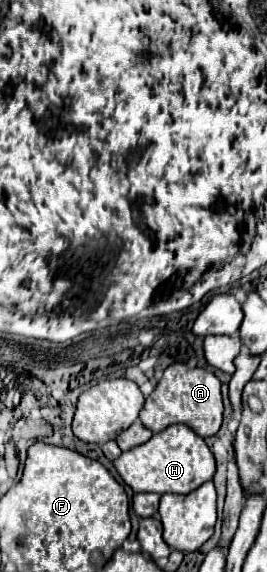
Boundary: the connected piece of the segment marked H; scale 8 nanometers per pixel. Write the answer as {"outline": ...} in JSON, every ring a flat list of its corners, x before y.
{"outline":[[171,425,155,433,147,443,123,451,113,461,121,479,137,493,181,493,187,495,215,475,215,459,205,441,187,425]]}

